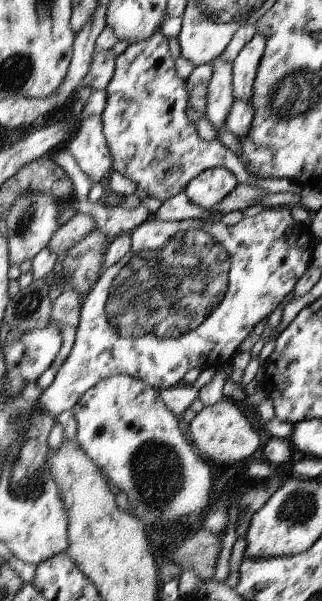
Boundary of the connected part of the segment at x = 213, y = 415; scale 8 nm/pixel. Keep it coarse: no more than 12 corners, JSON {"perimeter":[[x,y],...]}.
{"perimeter":[[233,401],[190,421],[197,449],[215,463],[249,459],[259,433]]}

